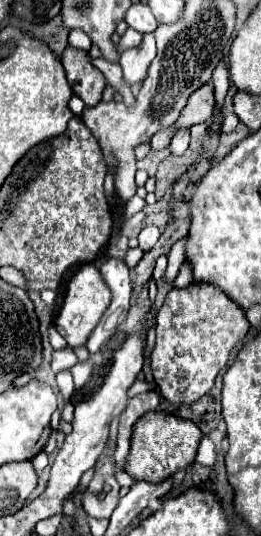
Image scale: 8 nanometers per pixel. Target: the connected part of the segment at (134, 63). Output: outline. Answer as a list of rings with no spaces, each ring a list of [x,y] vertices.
[[[145,33],[139,47],[133,47],[121,53],[119,65],[123,67],[123,81],[127,85],[141,83],[147,77],[147,69],[153,57],[155,57],[155,37],[153,33]]]

